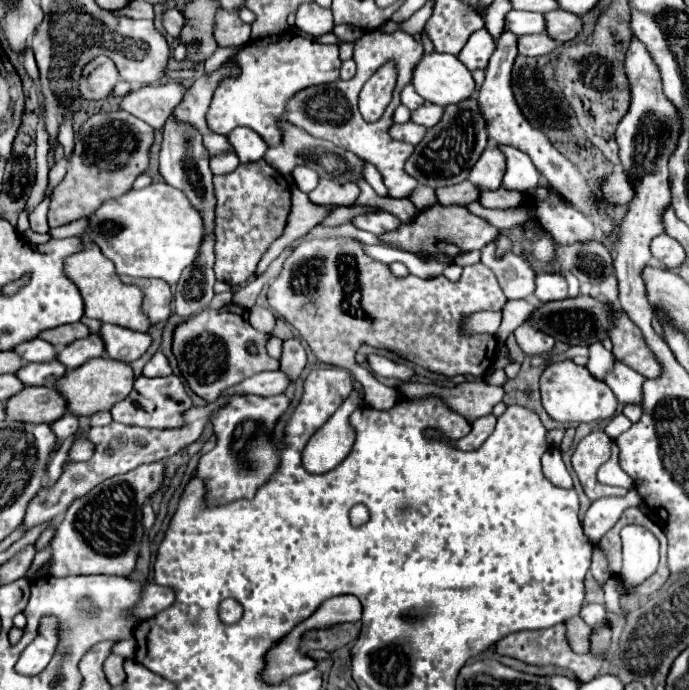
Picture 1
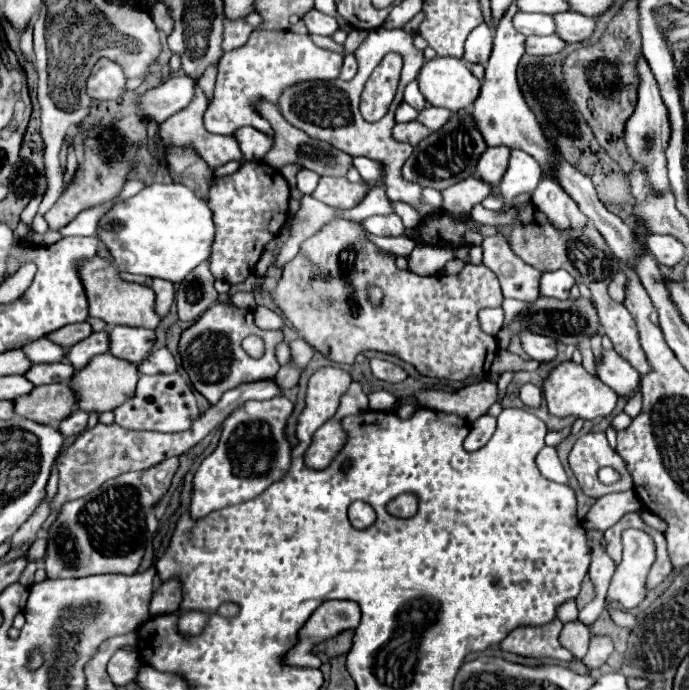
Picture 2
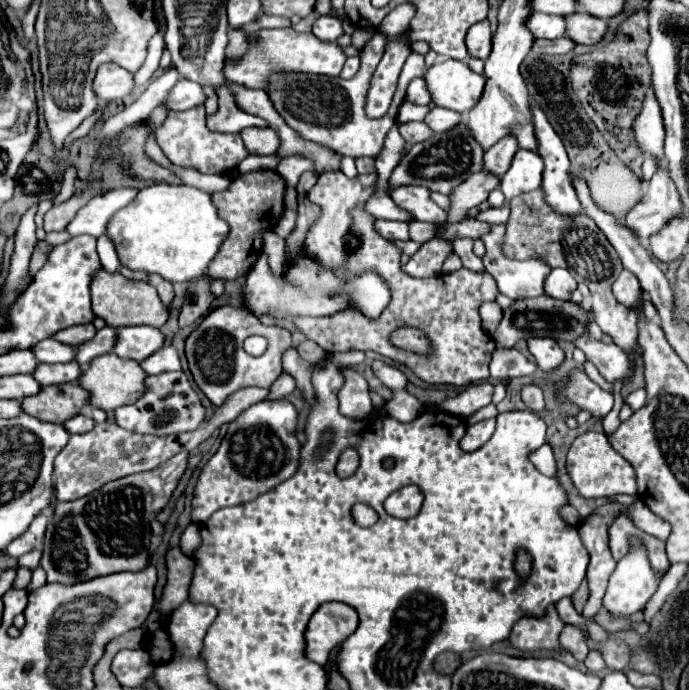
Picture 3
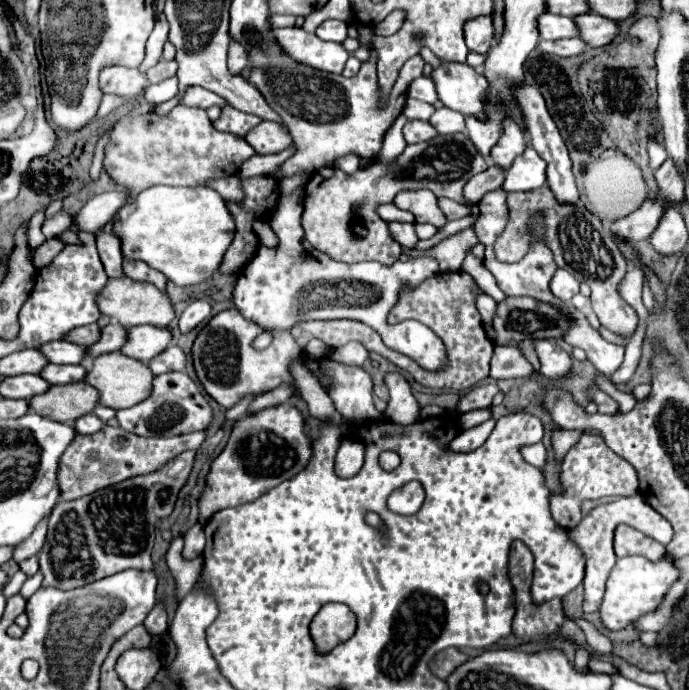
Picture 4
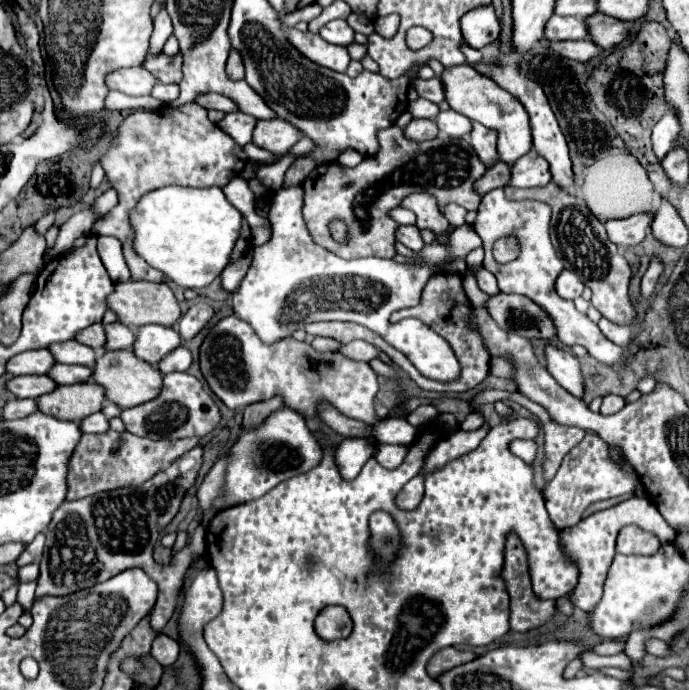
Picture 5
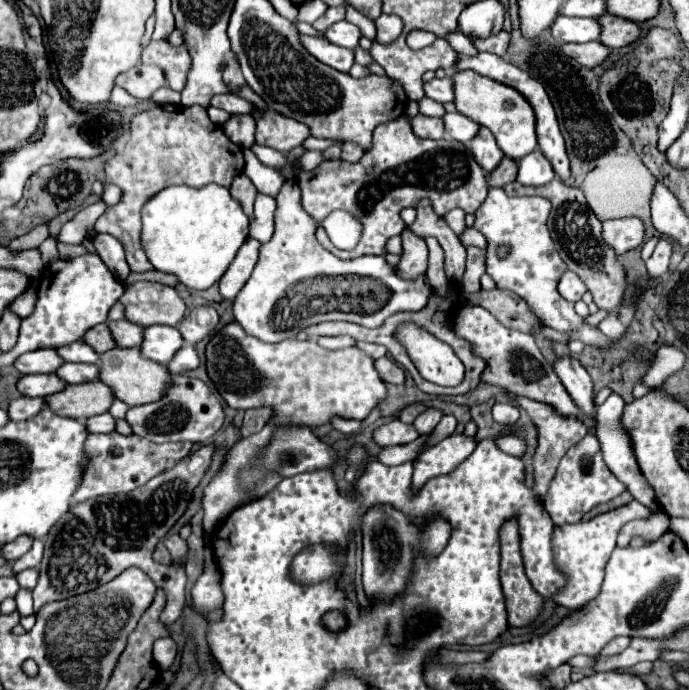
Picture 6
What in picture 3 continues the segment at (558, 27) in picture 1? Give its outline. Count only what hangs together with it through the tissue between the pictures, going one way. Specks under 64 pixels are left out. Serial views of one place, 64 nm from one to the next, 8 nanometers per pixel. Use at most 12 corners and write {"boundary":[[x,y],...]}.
{"boundary":[[586,12],[564,16],[566,36],[576,44],[596,44],[606,20]]}

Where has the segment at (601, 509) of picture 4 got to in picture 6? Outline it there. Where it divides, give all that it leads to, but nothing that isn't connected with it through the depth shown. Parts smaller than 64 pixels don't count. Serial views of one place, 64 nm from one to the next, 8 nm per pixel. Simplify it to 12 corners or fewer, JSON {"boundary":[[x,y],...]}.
{"boundary":[[632,500],[554,528],[554,556],[568,576],[552,600],[582,608],[600,594],[620,528],[650,518]]}

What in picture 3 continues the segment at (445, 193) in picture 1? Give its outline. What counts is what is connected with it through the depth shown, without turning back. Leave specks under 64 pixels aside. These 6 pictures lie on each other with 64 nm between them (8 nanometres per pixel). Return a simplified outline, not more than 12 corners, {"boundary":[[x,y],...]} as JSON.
{"boundary":[[476,172],[452,190],[448,222],[488,200],[498,178]]}

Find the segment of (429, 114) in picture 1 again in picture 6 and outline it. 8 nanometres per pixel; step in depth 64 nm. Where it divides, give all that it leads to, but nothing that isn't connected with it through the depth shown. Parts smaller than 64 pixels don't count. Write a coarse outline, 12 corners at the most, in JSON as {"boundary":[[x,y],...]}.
{"boundary":[[458,112],[444,114],[446,134],[470,142],[478,124]]}

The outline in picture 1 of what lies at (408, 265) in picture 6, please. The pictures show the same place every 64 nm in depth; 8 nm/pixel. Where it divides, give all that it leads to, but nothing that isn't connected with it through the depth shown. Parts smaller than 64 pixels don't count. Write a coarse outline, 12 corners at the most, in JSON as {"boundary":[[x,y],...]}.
{"boundary":[[386,210],[358,214],[350,220],[372,234],[396,230],[400,218]]}

